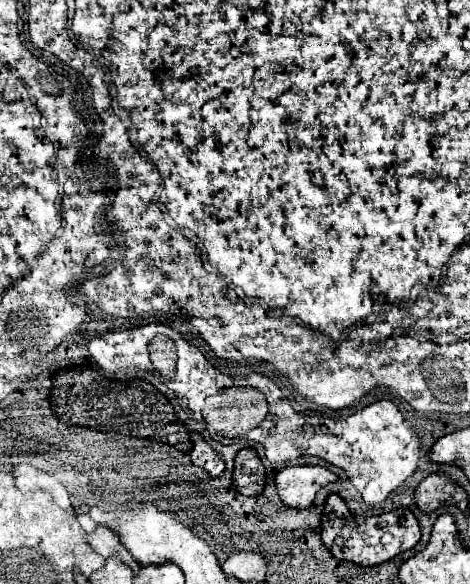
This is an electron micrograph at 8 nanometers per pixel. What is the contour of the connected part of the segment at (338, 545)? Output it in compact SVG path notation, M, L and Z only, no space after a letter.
M331 494L325 502L325 510L321 516L321 540L333 552L333 556L341 560L349 560L359 566L377 566L399 556L401 552L411 550L419 542L419 538L421 528L417 520L403 520L403 528L393 528L393 536L389 536L381 526L365 528L365 520L357 518L337 494Z

